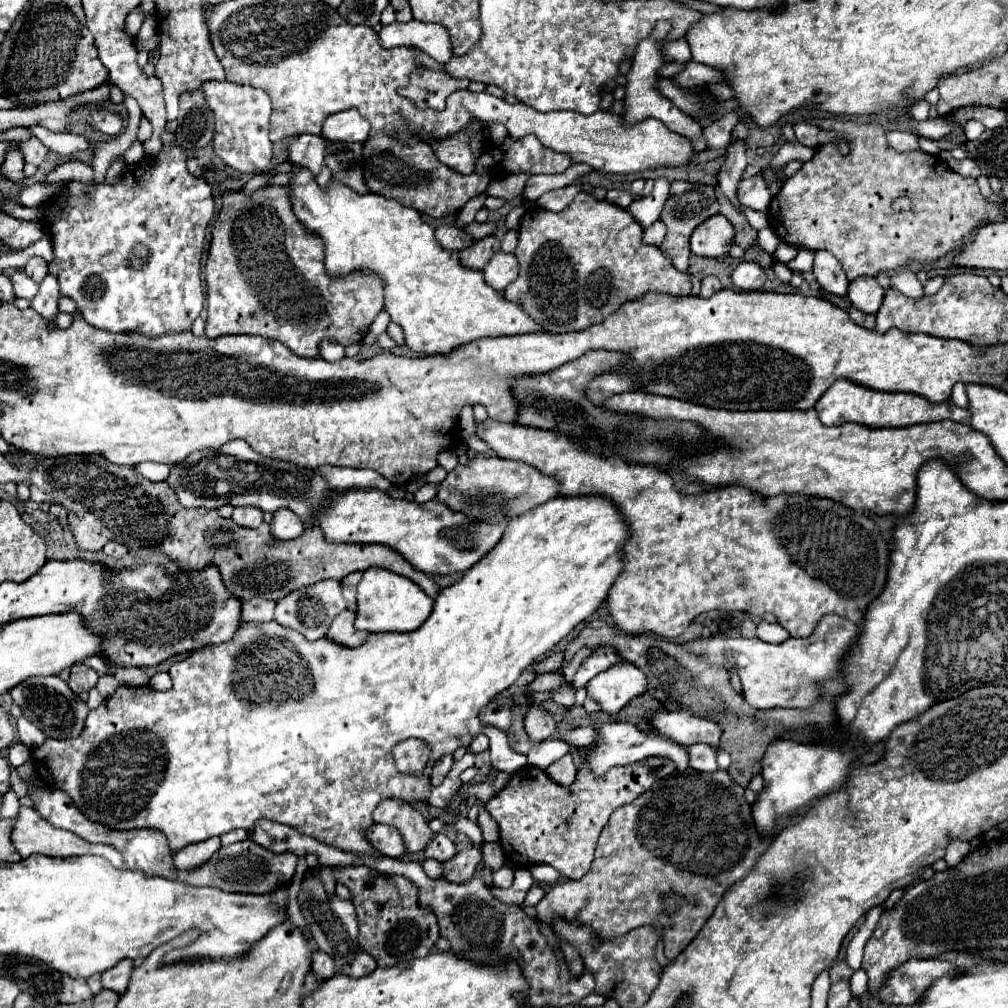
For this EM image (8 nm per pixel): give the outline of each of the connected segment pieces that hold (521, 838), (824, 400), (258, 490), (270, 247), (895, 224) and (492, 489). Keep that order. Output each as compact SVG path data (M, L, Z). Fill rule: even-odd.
M580 755L576 781L570 787L562 787L556 785L546 771L526 765L510 777L508 785L496 793L486 807L498 821L500 845L504 843L506 855L518 855L518 867L546 863L568 879L582 879L592 865L598 837L610 815L646 793L658 779L674 773L674 769L676 765L666 757L648 757L634 765L614 767L606 777L596 779L584 761L584 755Z
M838 379L816 403L814 407L820 415L820 421L824 425L844 425L844 423L858 423L864 427L910 427L918 423L934 423L934 421L964 421L970 417L968 409L962 409L954 405L952 401L944 401L940 405L930 403L928 399L920 395L910 393L884 393L884 391L872 391L862 385L856 385L848 379Z
M236 439L220 449L202 449L192 453L186 461L170 465L170 475L166 483L178 495L182 507L202 507L218 509L222 505L252 505L262 511L278 511L282 507L294 511L304 523L312 523L320 509L328 507L332 495L336 493L318 469L304 469L288 461L264 457L254 451L246 441Z
M264 187L246 195L222 195L222 209L212 229L212 245L204 265L208 287L208 323L206 335L260 335L282 341L292 353L300 357L318 357L322 339L332 337L340 345L360 343L376 315L384 307L384 291L380 279L370 275L350 275L332 279L324 271L324 245L318 237L306 231L292 215L286 187Z
M820 121L814 125L822 129L834 129L848 137L852 153L842 157L834 143L822 145L812 161L804 163L788 181L782 185L780 193L770 205L770 227L788 245L806 247L812 251L830 251L840 261L846 277L852 281L862 275L876 277L882 271L892 271L910 263L926 263L944 257L946 253L958 249L962 241L972 235L980 225L992 221L1004 221L1002 205L992 205L984 201L976 179L962 177L948 169L940 157L932 157L924 151L900 153L886 143L886 133L880 125L860 125L850 121ZM898 197L910 199L910 209L894 211L892 201Z
M474 457L466 465L458 465L448 477L440 483L436 501L450 505L450 509L458 513L466 513L478 521L502 521L502 517L516 517L522 515L558 495L558 481L538 469L522 463L522 461L508 461L508 459L488 459L488 457Z

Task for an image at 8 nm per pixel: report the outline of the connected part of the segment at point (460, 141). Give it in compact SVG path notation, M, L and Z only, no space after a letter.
M474 121L462 133L452 135L450 139L444 139L444 141L436 139L432 149L444 165L452 167L458 173L472 173L476 159L470 151L470 139L480 130L480 124Z

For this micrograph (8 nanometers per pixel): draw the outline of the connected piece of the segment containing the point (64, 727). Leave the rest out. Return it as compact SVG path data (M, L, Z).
M58 675L48 677L30 677L22 685L16 685L10 691L14 703L22 707L22 713L28 721L32 721L36 727L44 729L46 737L52 739L68 739L80 735L84 729L84 719L88 715L88 705L68 687L68 683Z

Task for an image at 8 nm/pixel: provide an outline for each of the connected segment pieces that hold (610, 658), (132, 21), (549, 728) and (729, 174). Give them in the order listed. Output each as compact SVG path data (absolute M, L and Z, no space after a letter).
M606 645L606 647L598 647L598 649L594 649L594 651L582 661L582 665L578 667L572 683L574 683L576 689L580 689L580 687L584 687L590 679L594 679L596 675L604 673L606 669L610 669L610 667L622 663L622 661L624 661L624 659L618 655L618 651L616 651L614 647L608 647L608 645Z
M134 9L134 11L128 15L124 27L126 27L126 31L128 31L130 37L136 37L138 31L140 31L140 25L142 25L142 11L140 11L140 9Z
M530 707L524 719L524 727L532 741L546 741L556 731L556 719L542 707Z
M736 141L734 145L730 145L730 159L724 161L722 173L718 175L718 185L720 185L720 193L738 209L738 211L746 211L744 205L738 203L736 197L736 189L742 177L742 171L746 169L746 153L744 153L744 141Z

